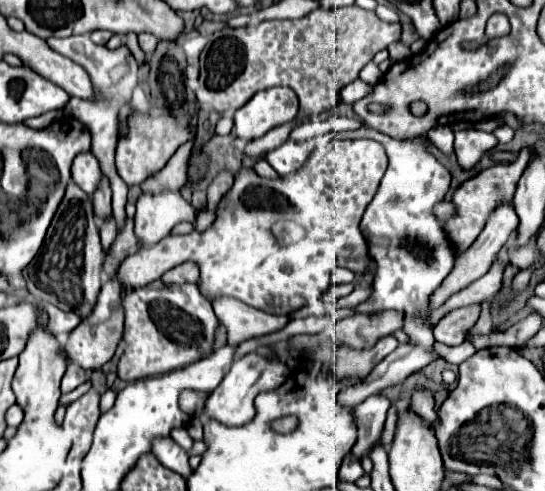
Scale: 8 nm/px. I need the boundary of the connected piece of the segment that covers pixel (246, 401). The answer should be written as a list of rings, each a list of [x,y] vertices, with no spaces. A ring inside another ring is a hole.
[[[257,352],[245,354],[245,356],[241,356],[239,360],[233,362],[229,372],[221,380],[221,384],[211,392],[211,396],[205,404],[203,416],[205,418],[215,418],[215,420],[219,420],[227,426],[243,426],[243,424],[251,422],[253,416],[255,416],[255,406],[253,406],[255,396],[259,392],[279,388],[279,384],[285,382],[287,374],[289,374],[289,368],[281,360],[267,358],[263,354],[257,354]]]

